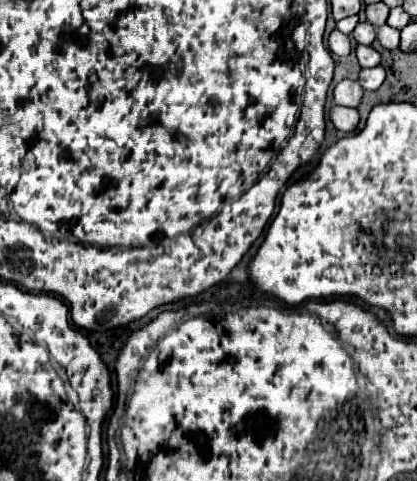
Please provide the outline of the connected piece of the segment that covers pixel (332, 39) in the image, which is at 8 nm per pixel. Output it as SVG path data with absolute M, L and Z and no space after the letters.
M333 30L331 34L329 34L329 50L333 52L333 54L337 54L337 56L347 56L349 52L351 52L351 42L349 42L349 36L345 36L345 34L341 34L339 30Z

